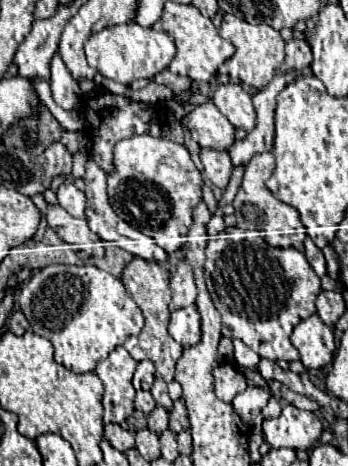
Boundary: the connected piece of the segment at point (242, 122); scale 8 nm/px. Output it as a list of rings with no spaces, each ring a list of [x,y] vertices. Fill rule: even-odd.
[[[219,85],[219,89],[213,93],[213,103],[231,121],[233,127],[241,127],[245,131],[251,131],[255,127],[255,109],[251,95],[243,91],[241,85]]]

